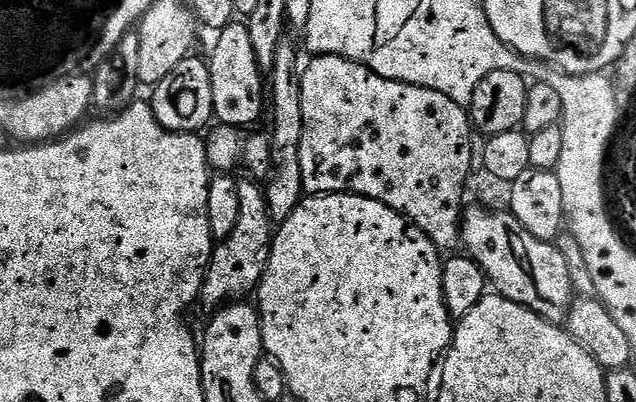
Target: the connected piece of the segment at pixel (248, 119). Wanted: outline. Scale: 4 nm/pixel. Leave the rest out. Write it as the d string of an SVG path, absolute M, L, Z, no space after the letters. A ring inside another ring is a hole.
M236 19L225 29L219 30L215 37L216 46L208 61L210 83L214 87L215 120L221 125L252 125L266 113L266 77L254 55L248 26L243 20Z

